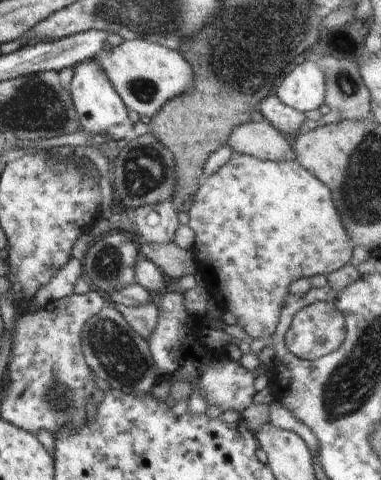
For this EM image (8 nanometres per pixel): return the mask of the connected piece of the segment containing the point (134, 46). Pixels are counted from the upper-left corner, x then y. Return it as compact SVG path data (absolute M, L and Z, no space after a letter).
M136 38L112 46L103 56L92 57L108 77L128 111L153 117L166 101L185 94L193 86L193 72L188 61L167 46Z

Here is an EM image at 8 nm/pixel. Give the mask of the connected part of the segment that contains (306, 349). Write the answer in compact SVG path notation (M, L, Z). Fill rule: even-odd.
M316 301L299 310L285 336L288 352L301 359L314 360L334 352L344 340L346 332L344 315L331 303Z

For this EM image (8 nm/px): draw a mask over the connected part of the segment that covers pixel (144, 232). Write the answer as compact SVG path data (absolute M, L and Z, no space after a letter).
M173 200L158 204L145 204L134 210L136 232L149 243L170 243L180 226Z

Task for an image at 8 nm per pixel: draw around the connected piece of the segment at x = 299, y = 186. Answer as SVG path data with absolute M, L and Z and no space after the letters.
M232 151L230 159L219 170L205 179L204 184L199 185L193 196L193 204L190 206L188 225L195 232L196 238L191 251L194 253L200 268L211 270L212 283L206 284L209 296L215 300L215 306L219 311L230 310L236 316L237 324L243 328L253 339L272 336L283 307L285 296L290 293L289 286L298 278L309 278L315 274L329 275L331 272L346 266L352 258L352 250L355 247L349 239L349 234L344 228L339 212L334 206L331 192L311 172L308 172L297 160L292 161L263 161L253 156Z

